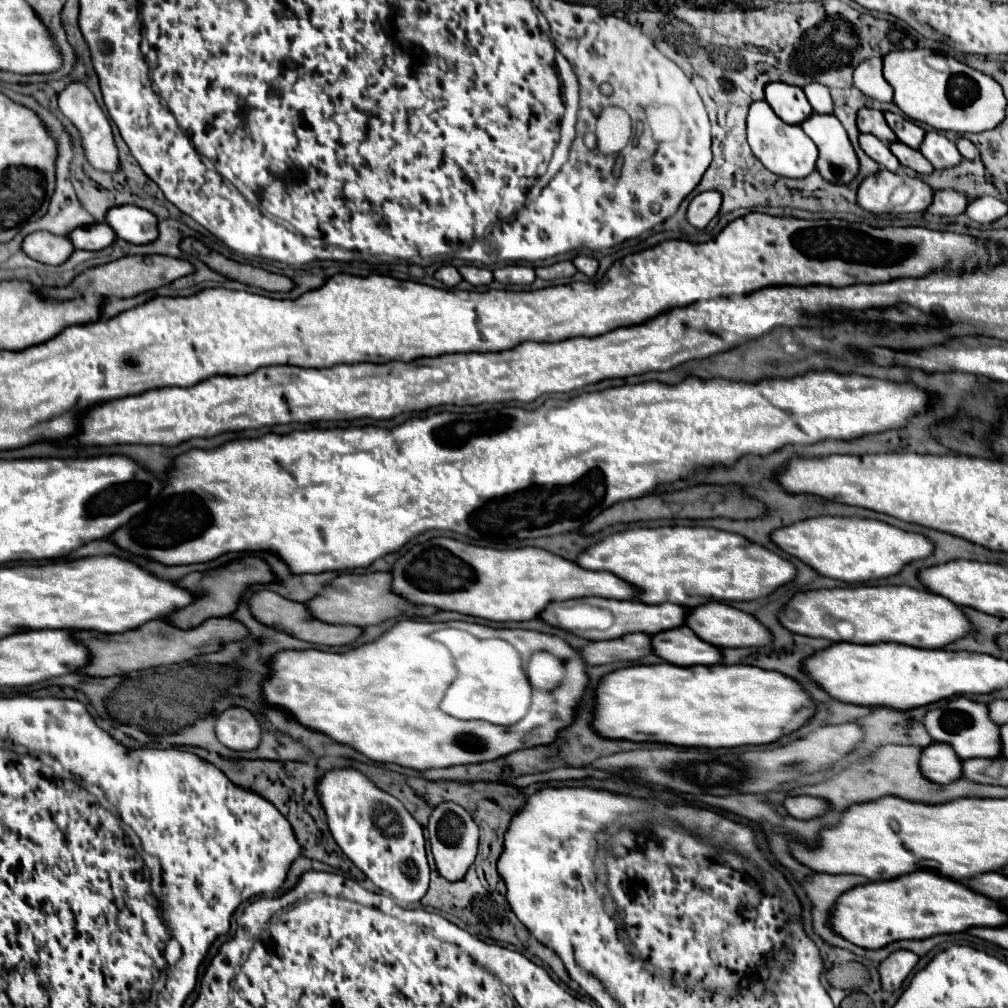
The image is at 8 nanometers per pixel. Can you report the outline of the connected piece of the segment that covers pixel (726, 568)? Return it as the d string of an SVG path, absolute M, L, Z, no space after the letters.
M714 527L628 529L586 549L578 561L584 569L610 571L642 589L642 603L676 603L698 607L708 601L754 601L796 579L796 567L744 535Z

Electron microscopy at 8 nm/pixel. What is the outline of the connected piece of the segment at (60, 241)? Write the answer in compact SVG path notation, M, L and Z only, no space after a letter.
M36 231L24 239L22 251L40 263L60 265L68 259L68 255L74 251L74 247L66 237L58 237L58 235L46 233L46 231Z

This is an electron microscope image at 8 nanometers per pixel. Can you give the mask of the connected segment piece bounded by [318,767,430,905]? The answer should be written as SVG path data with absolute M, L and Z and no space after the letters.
M336 767L330 769L326 777L322 777L322 781L318 781L318 799L322 801L322 809L326 809L326 821L338 847L380 891L408 905L418 903L426 895L430 883L430 869L426 861L426 849L424 849L426 841L422 835L422 827L396 797L382 791L358 769Z

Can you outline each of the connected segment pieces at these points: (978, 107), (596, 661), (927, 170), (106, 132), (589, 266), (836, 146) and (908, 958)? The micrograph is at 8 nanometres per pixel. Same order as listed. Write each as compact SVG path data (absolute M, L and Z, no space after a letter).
M928 49L892 51L884 57L884 79L894 87L894 103L914 121L928 123L938 131L982 133L1000 125L1006 117L1006 97L1002 87L988 75L948 59L948 71L930 69L924 63Z
M632 633L614 641L596 641L582 649L582 659L588 665L602 665L612 661L638 661L654 653L652 635Z
M894 141L890 145L890 151L896 155L896 159L904 165L904 167L910 167L914 169L916 173L920 175L930 175L934 171L934 167L930 165L930 161L926 161L926 157L922 157L920 151L916 149L910 149L908 145L902 145L900 141Z
M74 81L58 95L58 105L60 105L60 111L78 129L80 139L82 139L82 149L84 149L88 163L94 165L94 169L98 169L98 171L118 173L118 169L122 169L122 165L120 165L120 157L118 157L118 147L114 143L114 135L112 135L112 129L110 129L110 121L104 115L104 111L98 107L90 89L84 83Z
M578 255L572 263L580 273L584 273L588 277L592 277L596 273L596 269L598 269L598 261L594 257L586 257L586 255Z
M812 113L800 127L820 151L816 171L830 183L854 181L860 165L842 123L834 115Z
M894 951L890 953L882 963L880 963L880 979L882 979L882 989L892 993L902 987L904 979L910 975L914 965L918 963L918 955L914 951Z

